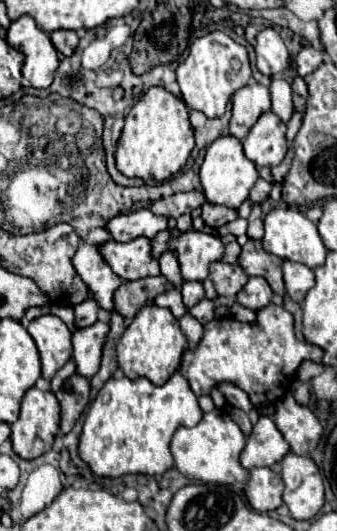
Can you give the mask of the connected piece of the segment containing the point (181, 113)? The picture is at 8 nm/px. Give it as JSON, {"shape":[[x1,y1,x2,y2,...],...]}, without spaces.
{"shape":[[149,88,125,116,125,126,117,142,117,170,129,178,167,180,181,170,195,146,187,106,163,88]]}

